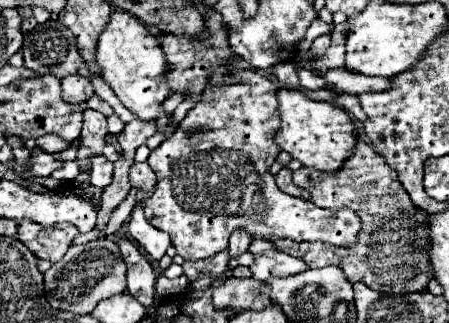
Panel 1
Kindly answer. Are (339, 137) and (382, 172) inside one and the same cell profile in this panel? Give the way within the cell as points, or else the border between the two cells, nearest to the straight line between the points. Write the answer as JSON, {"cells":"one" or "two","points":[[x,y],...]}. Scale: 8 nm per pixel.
{"cells":"two","points":[[324,171],[336,172],[341,168],[343,162],[349,156],[352,156],[356,137],[358,136]]}

